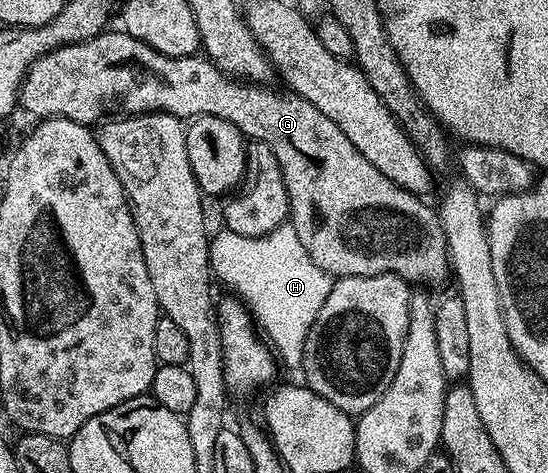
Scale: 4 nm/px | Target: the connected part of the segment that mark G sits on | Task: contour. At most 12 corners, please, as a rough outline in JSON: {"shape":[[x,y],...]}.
{"shape":[[109,29],[42,56],[33,119],[230,120],[333,279],[449,281],[439,213],[297,94]]}

